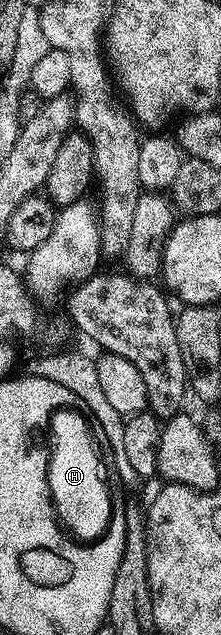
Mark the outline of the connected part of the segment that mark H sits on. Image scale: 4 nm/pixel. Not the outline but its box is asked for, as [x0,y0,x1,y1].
[48,407,112,540]

